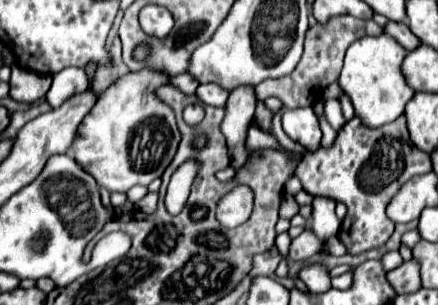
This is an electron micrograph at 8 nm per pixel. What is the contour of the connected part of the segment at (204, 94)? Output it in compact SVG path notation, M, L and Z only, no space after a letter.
M199 85L196 95L201 99L202 103L215 105L215 107L225 107L227 97L229 97L229 93L219 85Z

